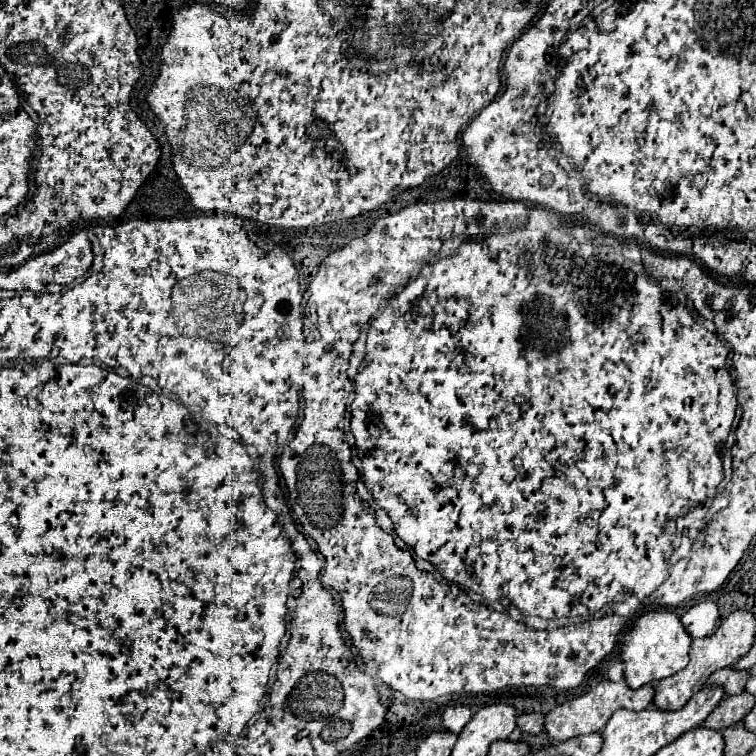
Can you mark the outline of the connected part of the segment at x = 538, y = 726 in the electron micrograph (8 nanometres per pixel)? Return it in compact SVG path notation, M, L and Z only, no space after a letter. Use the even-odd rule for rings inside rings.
M529 713L529 715L521 715L517 719L517 727L525 733L531 733L531 735L537 735L541 729L543 729L543 715L539 713Z

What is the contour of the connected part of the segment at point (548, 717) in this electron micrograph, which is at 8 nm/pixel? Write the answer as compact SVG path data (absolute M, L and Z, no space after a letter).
M623 679L617 683L601 681L593 691L589 691L577 699L571 699L571 701L563 703L561 707L555 707L553 711L549 711L545 715L544 728L553 741L567 741L577 735L595 733L595 731L601 731L601 727L605 727L605 723L609 721L613 711L617 711L617 709L631 709L631 711L647 709L653 701L653 695L655 695L655 689L651 685L645 685L645 687L639 687L633 691L627 687L627 683Z

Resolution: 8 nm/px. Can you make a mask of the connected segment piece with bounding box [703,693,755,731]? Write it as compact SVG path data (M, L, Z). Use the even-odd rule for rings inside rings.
M733 695L733 699L723 699L717 709L711 711L711 715L703 721L703 725L707 729L715 729L715 731L723 731L729 725L739 723L755 705L755 699L751 695Z

